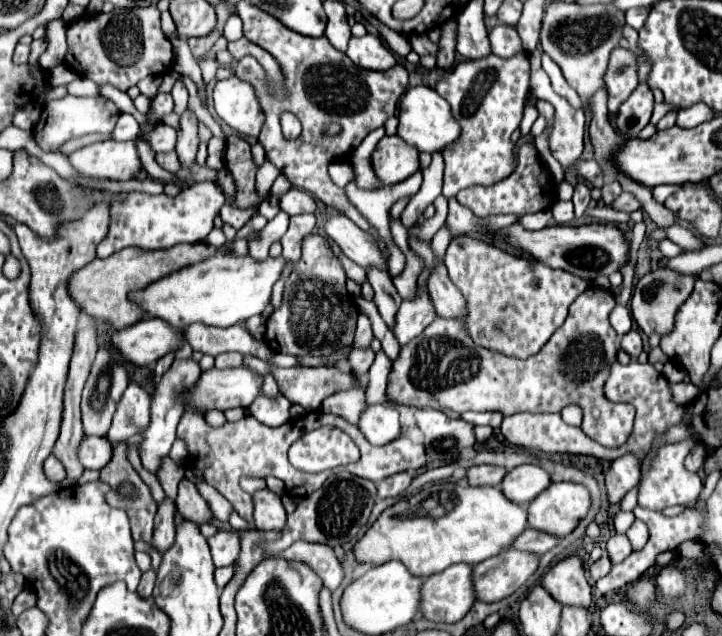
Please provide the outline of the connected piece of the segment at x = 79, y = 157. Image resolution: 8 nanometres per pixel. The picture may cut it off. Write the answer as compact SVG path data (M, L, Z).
M102 141L70 155L70 165L90 179L136 179L140 157L134 141Z

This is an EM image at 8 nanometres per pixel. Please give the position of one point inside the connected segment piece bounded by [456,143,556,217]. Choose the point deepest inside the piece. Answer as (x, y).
(530, 189)

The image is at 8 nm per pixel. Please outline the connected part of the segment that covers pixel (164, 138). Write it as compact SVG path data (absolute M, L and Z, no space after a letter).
M158 125L152 133L146 135L146 139L156 153L172 151L176 147L176 129L170 125Z

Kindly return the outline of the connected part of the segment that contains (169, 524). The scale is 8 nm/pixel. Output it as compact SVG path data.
M166 497L166 499L158 505L158 513L156 513L156 519L154 519L154 541L152 541L152 545L154 545L160 553L168 551L168 547L172 545L174 531L176 531L174 515L176 515L174 501L172 501L170 497Z

